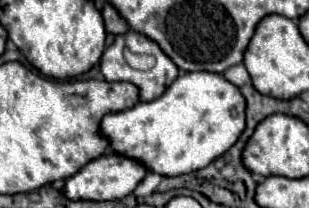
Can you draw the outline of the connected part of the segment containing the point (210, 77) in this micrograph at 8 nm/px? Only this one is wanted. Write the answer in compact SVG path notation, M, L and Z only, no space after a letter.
M184 72L172 86L152 102L138 102L134 108L114 112L102 120L102 132L110 136L110 146L122 156L140 160L148 170L162 176L180 176L186 172L196 172L206 168L212 160L228 152L246 128L246 100L238 86L226 80L222 74L214 72Z

